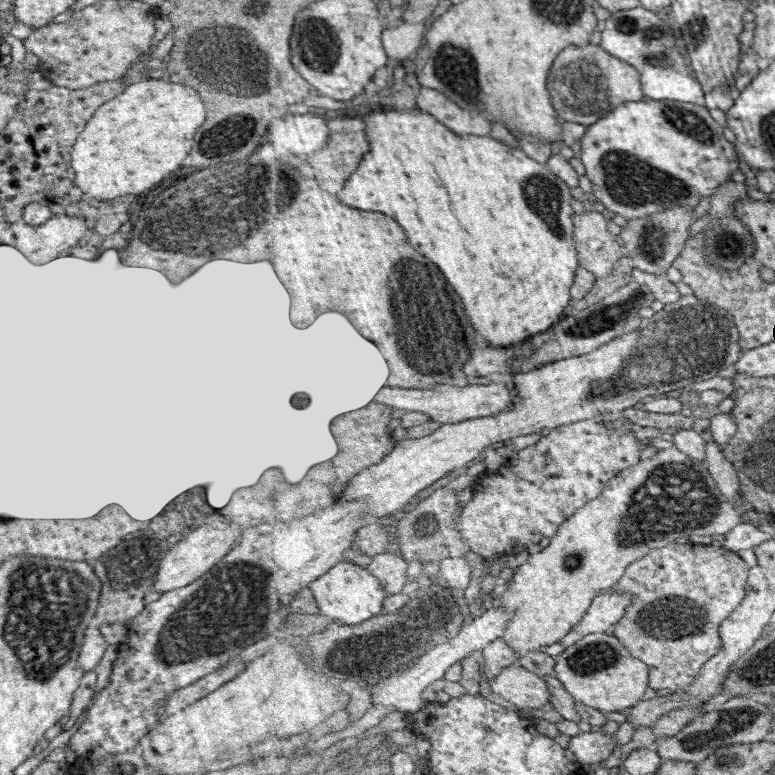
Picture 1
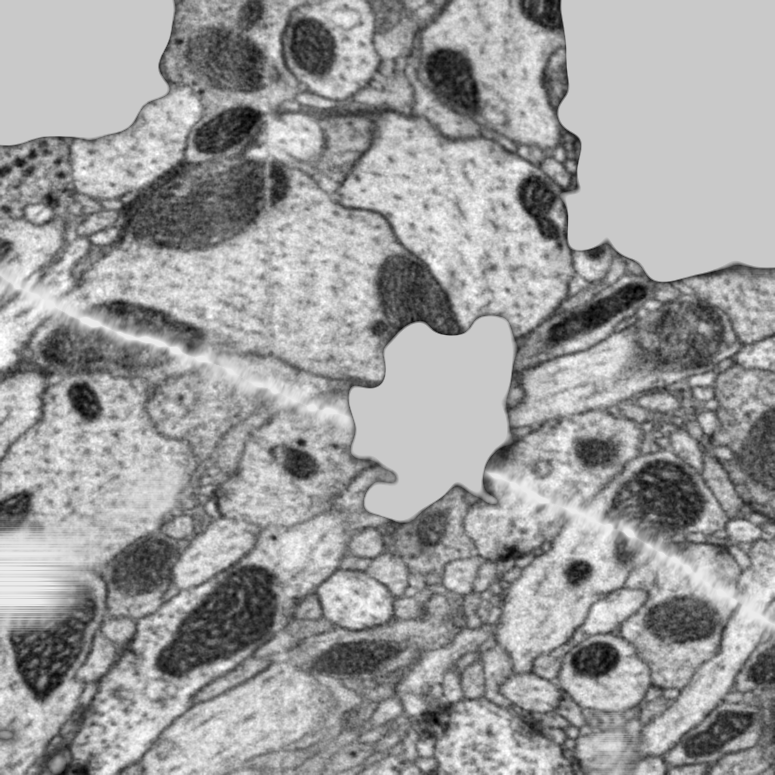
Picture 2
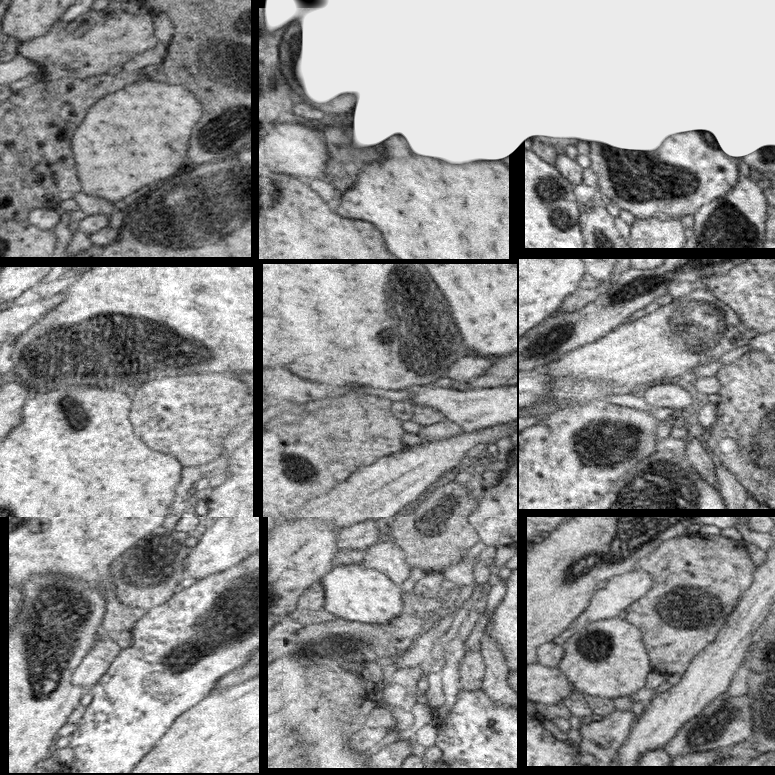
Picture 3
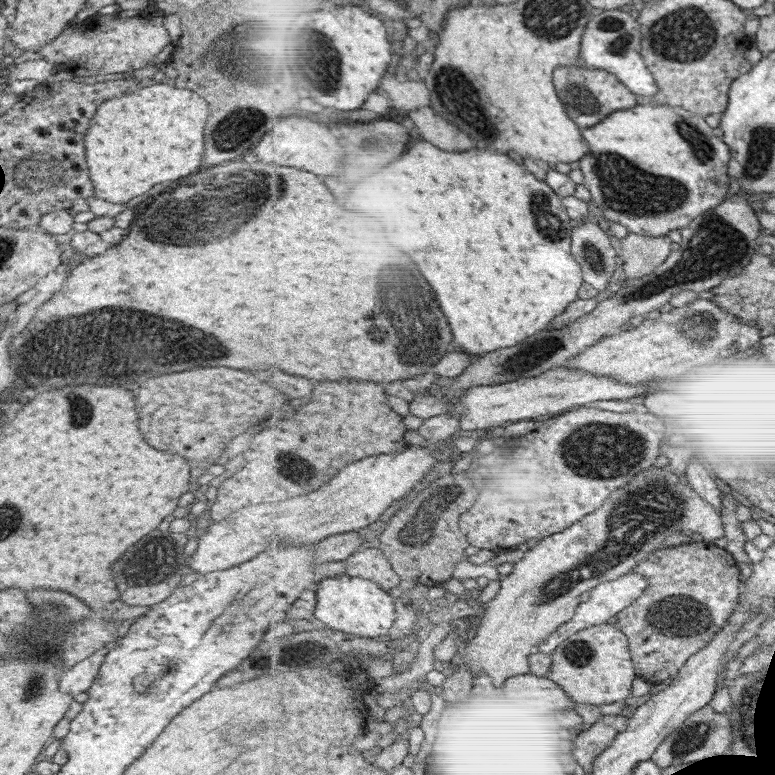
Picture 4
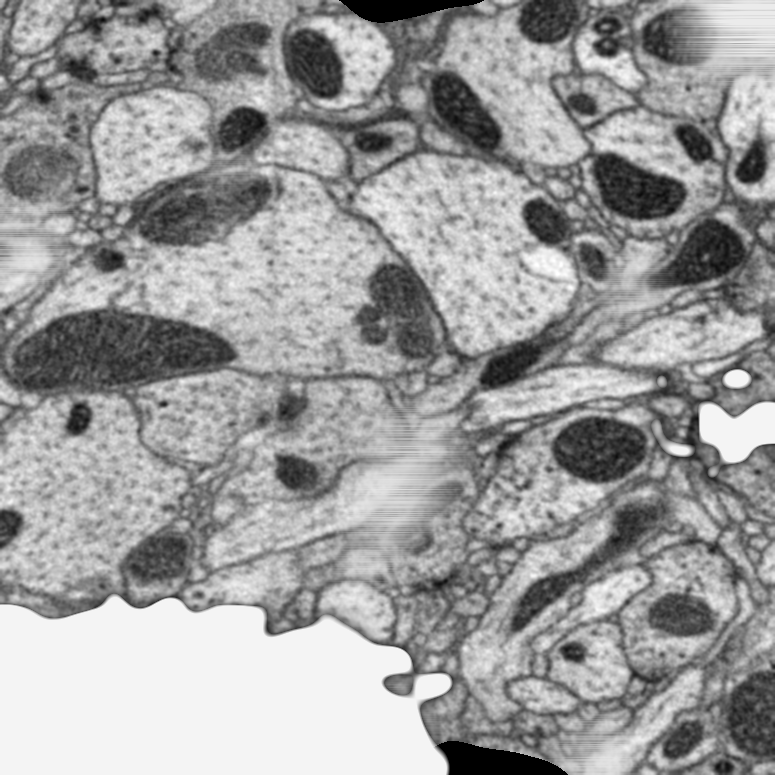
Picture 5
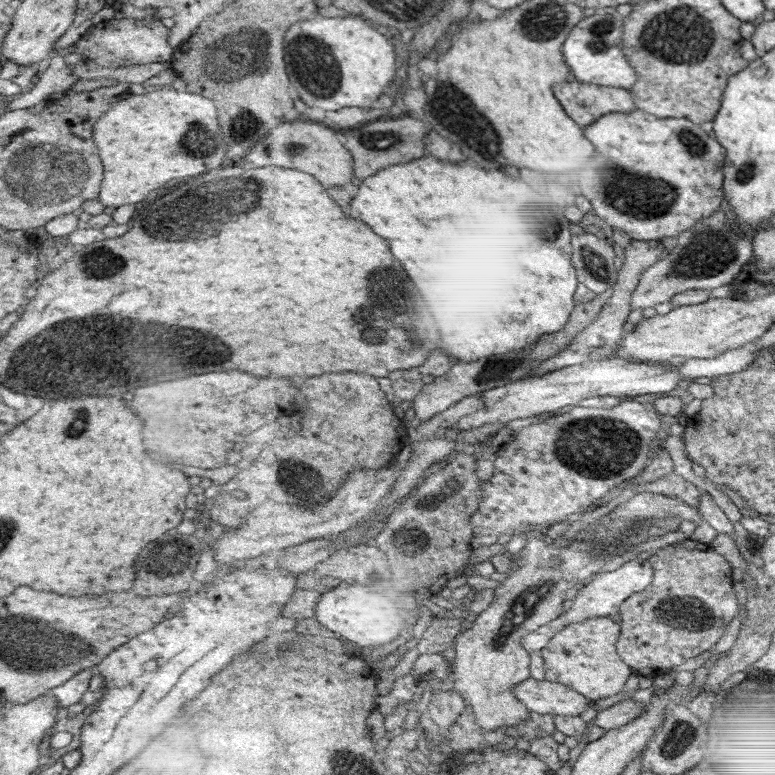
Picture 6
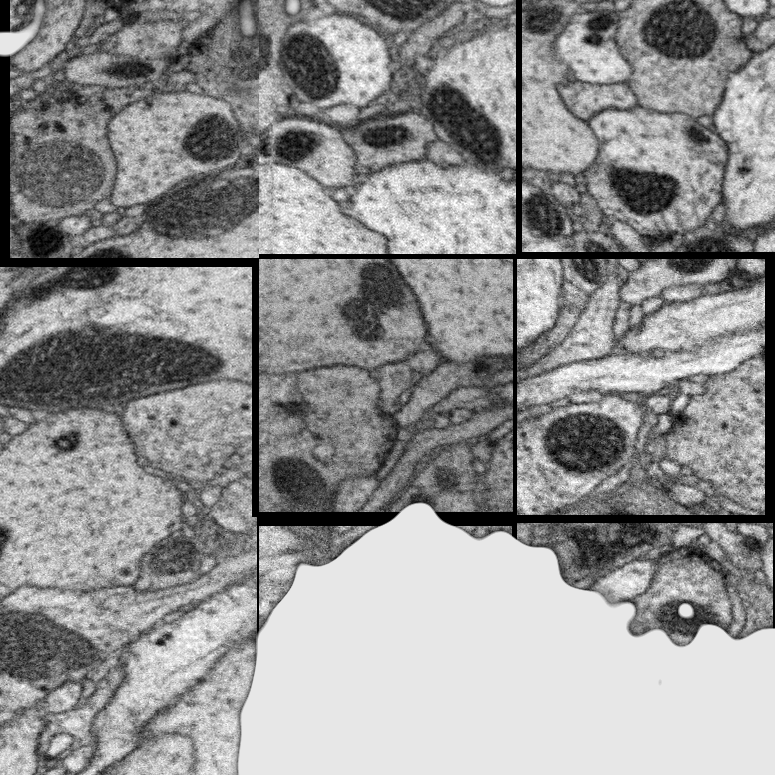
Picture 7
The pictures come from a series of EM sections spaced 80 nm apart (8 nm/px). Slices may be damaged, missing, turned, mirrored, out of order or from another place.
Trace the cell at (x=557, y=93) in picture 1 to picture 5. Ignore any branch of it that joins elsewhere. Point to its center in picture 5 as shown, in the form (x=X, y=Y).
(x=592, y=99)

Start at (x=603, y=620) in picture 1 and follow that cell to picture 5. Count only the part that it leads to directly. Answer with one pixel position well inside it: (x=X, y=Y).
(x=606, y=598)

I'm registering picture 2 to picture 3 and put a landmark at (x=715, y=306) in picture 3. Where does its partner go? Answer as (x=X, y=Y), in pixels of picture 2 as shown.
(x=707, y=311)

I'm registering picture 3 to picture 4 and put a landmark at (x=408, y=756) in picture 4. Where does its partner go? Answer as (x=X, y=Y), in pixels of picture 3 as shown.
(x=417, y=748)

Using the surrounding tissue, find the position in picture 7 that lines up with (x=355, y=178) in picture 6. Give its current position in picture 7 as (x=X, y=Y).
(x=354, y=173)

